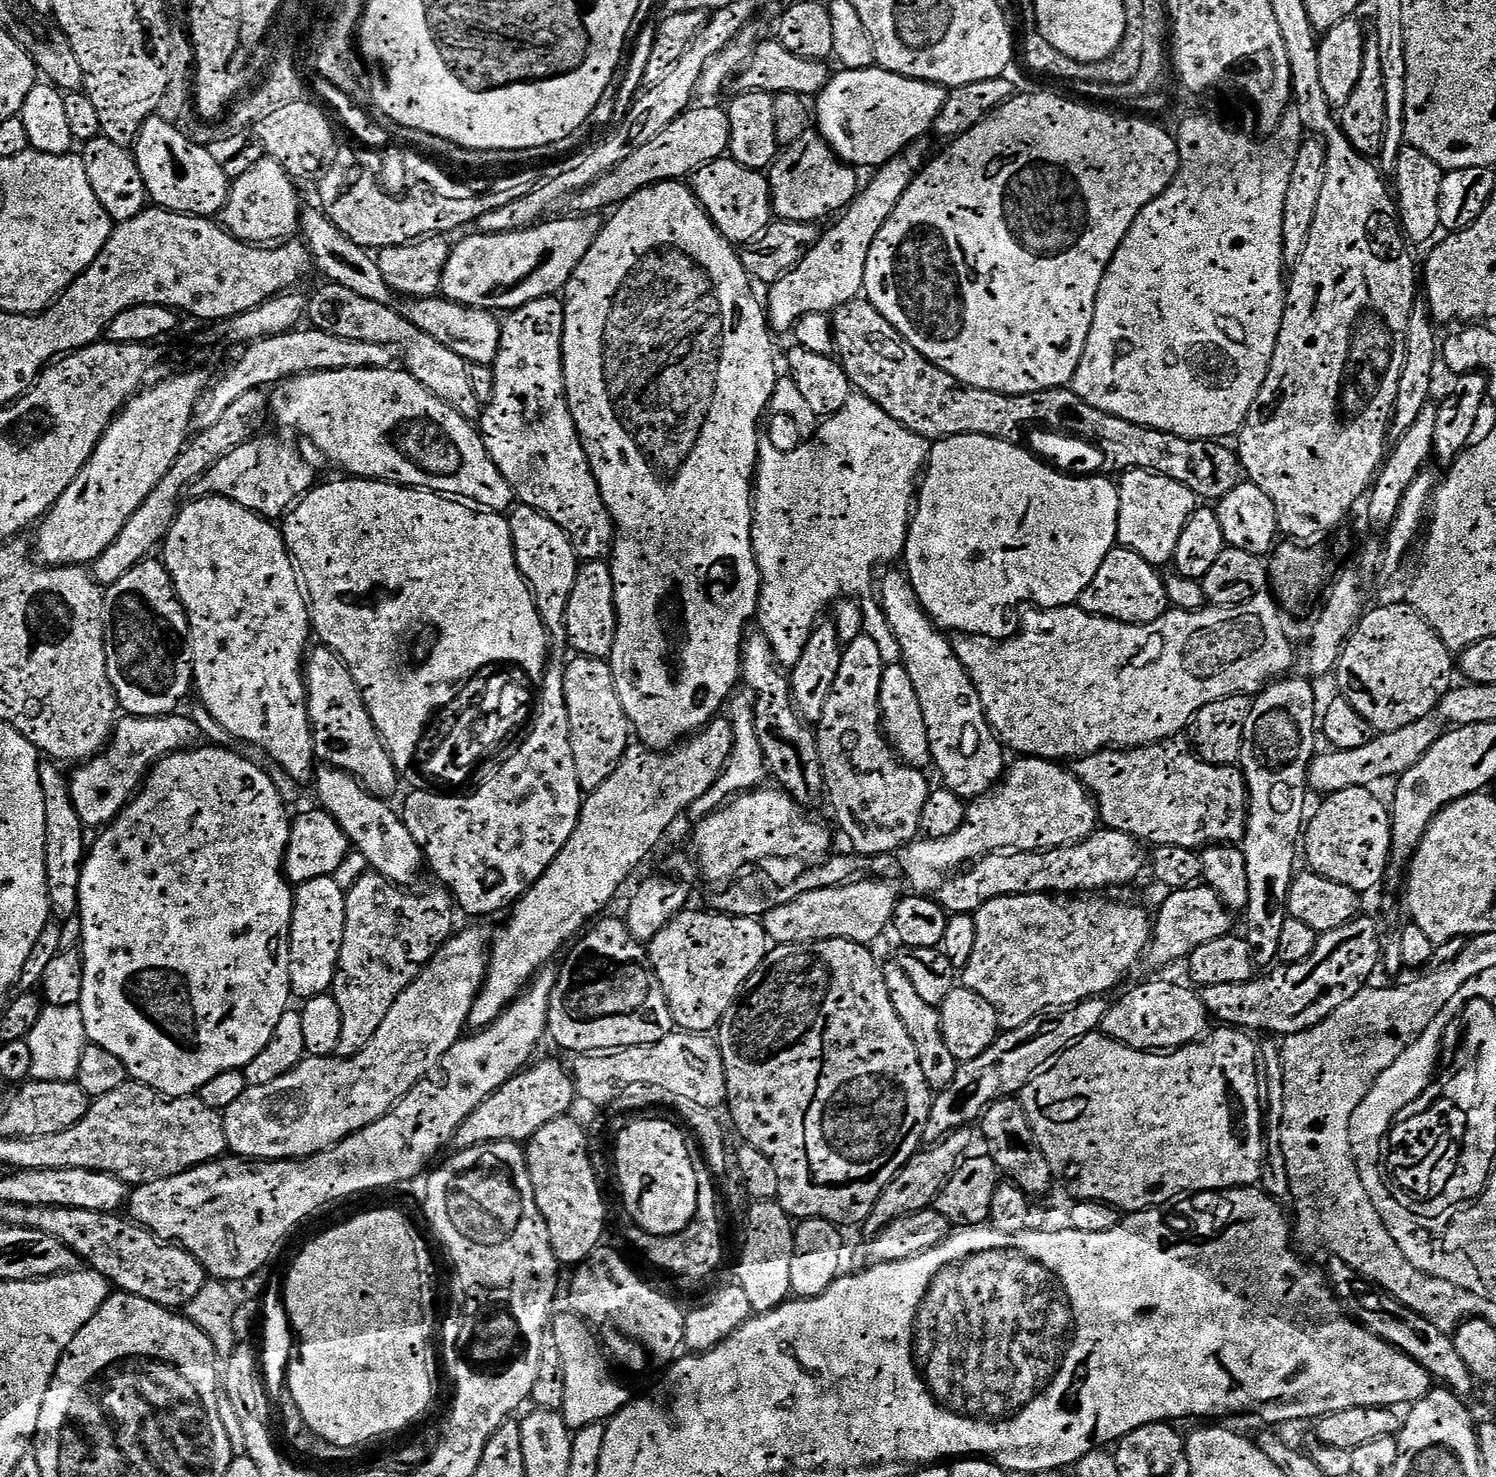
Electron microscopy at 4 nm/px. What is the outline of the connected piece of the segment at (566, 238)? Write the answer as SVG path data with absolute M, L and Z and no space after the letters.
M571 215L565 220L548 218L519 232L480 232L453 243L440 283L442 296L466 307L489 310L515 310L543 296L556 296L572 277L602 227L599 215Z

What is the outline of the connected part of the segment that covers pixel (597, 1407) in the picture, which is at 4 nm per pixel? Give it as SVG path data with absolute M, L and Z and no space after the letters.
M564 1310L558 1316L551 1321L550 1329L564 1367L565 1402L562 1415L566 1426L579 1430L591 1424L604 1424L630 1403L628 1388L622 1381L616 1380L615 1374L608 1369L609 1357L588 1323L570 1310Z

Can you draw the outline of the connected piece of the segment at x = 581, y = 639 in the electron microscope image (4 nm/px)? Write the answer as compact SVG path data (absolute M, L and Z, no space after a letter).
M585 560L581 563L566 608L564 635L566 644L573 648L571 651L577 656L599 660L608 660L611 657L616 637L616 603L611 563L604 560Z

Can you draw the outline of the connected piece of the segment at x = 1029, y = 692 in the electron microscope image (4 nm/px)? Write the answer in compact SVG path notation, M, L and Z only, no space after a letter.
M1268 594L1250 598L1250 602L1239 604L1236 608L1205 606L1199 612L1169 610L1162 618L1149 624L1123 624L1117 620L1108 620L1105 616L1091 616L1079 606L1069 606L1051 609L1047 613L1048 621L1041 628L1028 628L1025 632L1023 629L1011 640L960 638L955 641L954 647L956 657L960 659L962 666L970 674L974 686L980 691L986 718L1005 749L1012 751L1013 748L1014 751L1020 752L1016 754L1024 758L1075 762L1082 756L1089 756L1109 748L1141 748L1147 744L1156 744L1159 740L1179 737L1183 733L1180 731L1184 727L1185 731L1195 721L1196 715L1206 706L1210 706L1210 702L1218 702L1227 696L1259 693L1273 680L1291 673L1288 671L1292 668L1292 644L1288 641L1288 632L1284 629L1284 620L1280 617L1280 612L1282 613L1281 605Z

